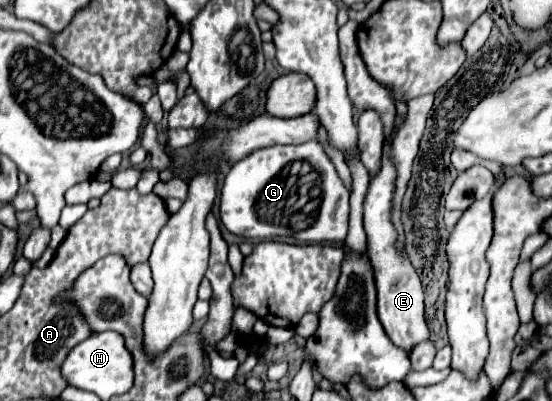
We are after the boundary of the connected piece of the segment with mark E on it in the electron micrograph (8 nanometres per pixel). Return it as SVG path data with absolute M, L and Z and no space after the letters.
M396 114L394 130L384 144L380 170L370 176L368 192L364 196L364 232L368 236L368 258L374 270L376 290L378 290L378 318L390 336L390 340L410 352L410 348L416 342L422 342L428 338L428 326L424 320L424 290L420 286L420 276L416 274L408 254L398 248L398 232L392 222L392 210L394 210L394 190L396 190L396 164L392 158L392 144L394 138L404 124L406 114Z

